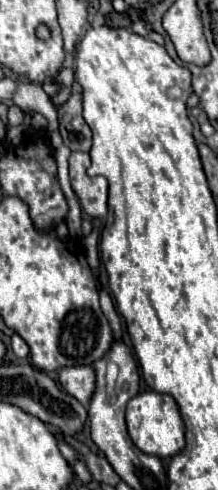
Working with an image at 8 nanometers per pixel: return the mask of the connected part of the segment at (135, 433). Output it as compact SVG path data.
M144 391L144 393L138 393L136 397L132 397L126 407L126 425L128 425L128 433L134 441L134 445L144 453L166 459L166 457L172 457L178 451L182 451L182 447L184 447L184 431L186 431L184 421L180 417L176 401L166 393Z

